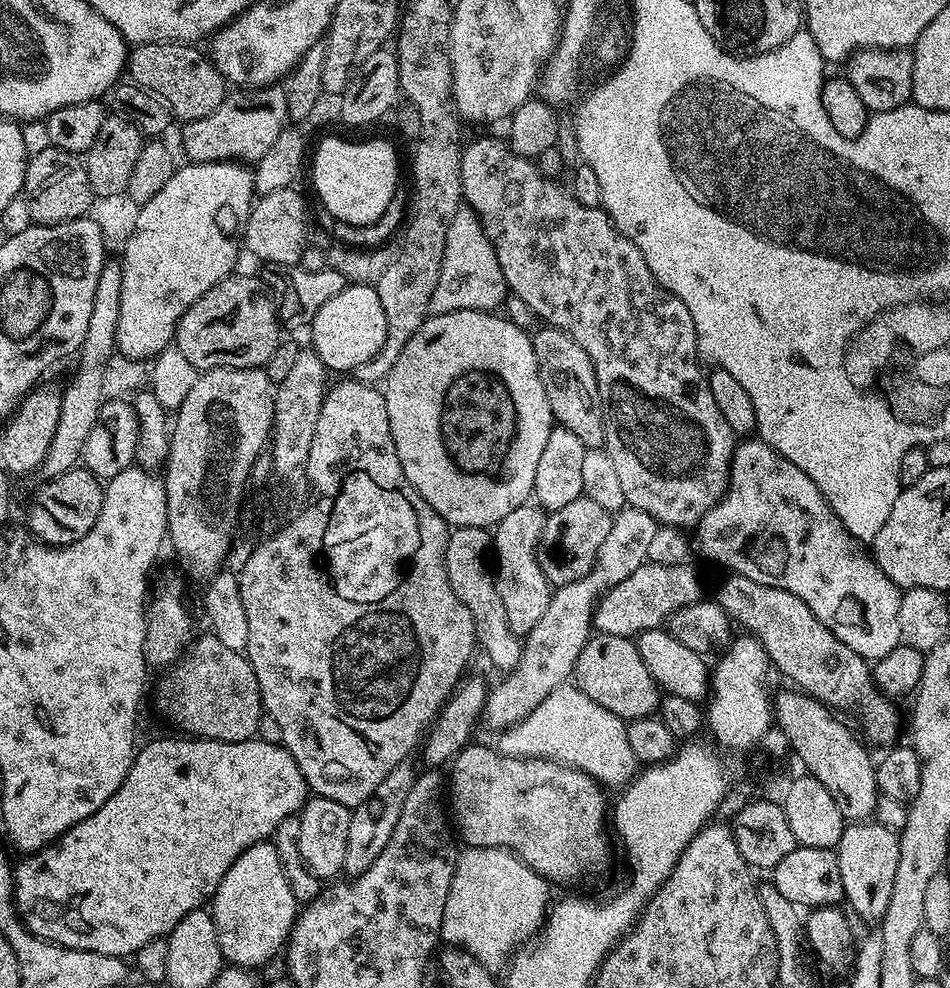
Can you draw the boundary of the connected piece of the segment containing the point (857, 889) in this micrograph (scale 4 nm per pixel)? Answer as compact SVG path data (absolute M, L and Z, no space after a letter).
M875 820L845 825L835 849L845 901L864 920L877 923L883 919L893 893L895 871L901 858L899 835Z

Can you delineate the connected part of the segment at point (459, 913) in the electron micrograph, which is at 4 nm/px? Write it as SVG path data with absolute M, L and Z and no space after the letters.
M470 848L459 853L454 878L450 882L450 894L442 914L441 937L461 952L469 952L489 970L503 969L516 949L532 939L544 926L550 907L550 885L530 866L507 848Z

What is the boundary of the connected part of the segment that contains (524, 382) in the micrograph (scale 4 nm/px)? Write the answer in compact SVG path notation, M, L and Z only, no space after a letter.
M478 310L437 312L429 315L418 330L418 334L414 334L414 338L406 342L398 362L394 362L394 370L390 370L386 387L383 389L394 446L398 450L398 458L402 462L402 470L406 478L442 519L458 528L491 529L499 520L506 518L510 510L518 510L518 506L529 503L538 461L542 449L546 447L546 438L550 438L550 430L554 426L550 402L546 402L546 390L542 390L542 378L538 374L538 358L534 354L531 335L519 329L510 319L496 315L500 314L495 311Z

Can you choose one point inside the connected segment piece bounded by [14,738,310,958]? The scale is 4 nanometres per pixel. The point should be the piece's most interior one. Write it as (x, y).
(159, 847)

